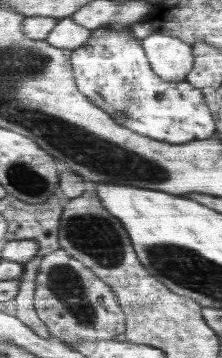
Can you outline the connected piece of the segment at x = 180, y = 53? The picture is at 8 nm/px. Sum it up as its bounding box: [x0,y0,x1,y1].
[140,33,193,81]

